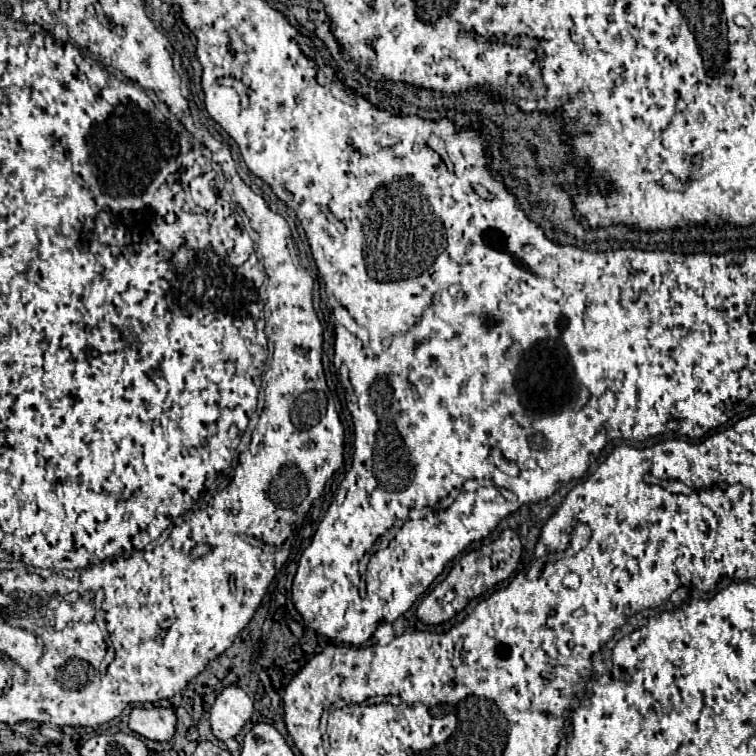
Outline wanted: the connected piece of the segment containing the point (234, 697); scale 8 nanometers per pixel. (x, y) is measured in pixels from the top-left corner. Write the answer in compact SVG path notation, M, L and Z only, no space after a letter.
M224 688L210 708L210 724L214 736L222 742L234 738L242 730L242 726L252 718L252 712L252 700L242 688Z

